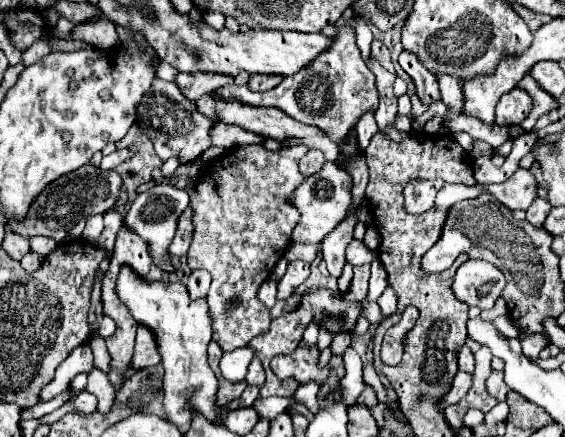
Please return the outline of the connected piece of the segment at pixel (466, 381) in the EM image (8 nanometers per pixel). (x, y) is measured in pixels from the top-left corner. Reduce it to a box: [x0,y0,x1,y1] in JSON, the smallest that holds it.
[440,372,472,410]

